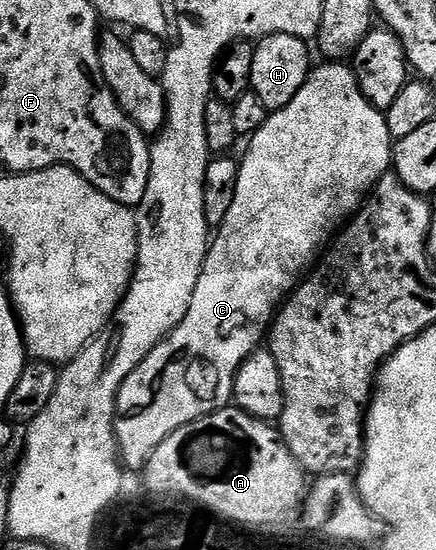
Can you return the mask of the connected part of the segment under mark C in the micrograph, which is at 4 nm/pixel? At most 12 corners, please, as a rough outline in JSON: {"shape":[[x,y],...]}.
{"shape":[[347,63],[239,161],[185,319],[121,383],[142,470],[393,165]]}

